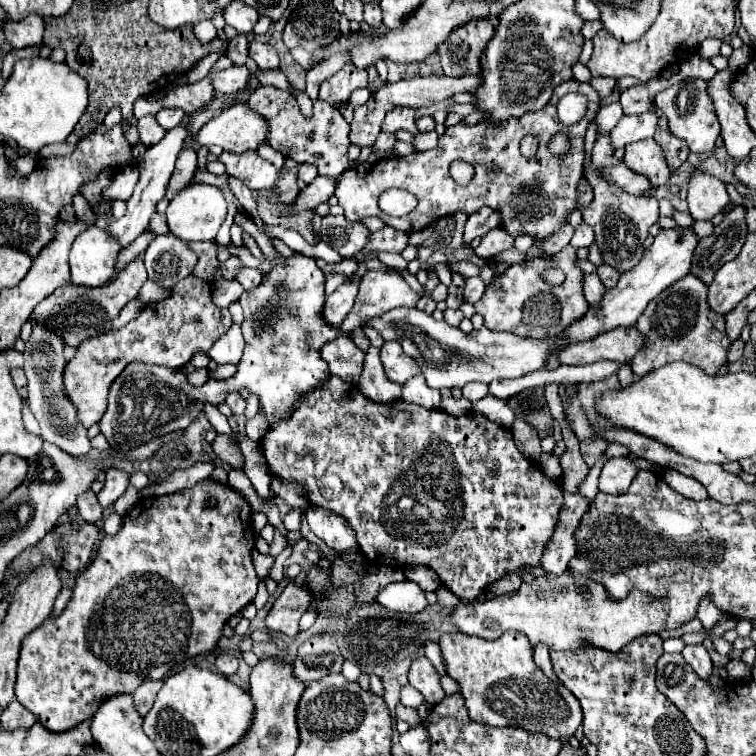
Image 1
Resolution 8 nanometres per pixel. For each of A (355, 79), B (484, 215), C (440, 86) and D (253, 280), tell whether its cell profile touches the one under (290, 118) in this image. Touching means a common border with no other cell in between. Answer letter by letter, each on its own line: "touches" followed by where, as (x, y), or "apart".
A: touches (327, 102)
B: apart
C: touches (349, 134)
D: apart

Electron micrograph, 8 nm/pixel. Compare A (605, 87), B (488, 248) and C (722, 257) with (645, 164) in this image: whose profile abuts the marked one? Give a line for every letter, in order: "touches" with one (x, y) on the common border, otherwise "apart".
A: apart
B: apart
C: apart

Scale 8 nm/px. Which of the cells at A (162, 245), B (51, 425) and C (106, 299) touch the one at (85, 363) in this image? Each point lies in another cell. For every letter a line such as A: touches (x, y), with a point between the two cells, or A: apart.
A: touches (179, 281)
B: touches (70, 398)
C: touches (94, 337)

